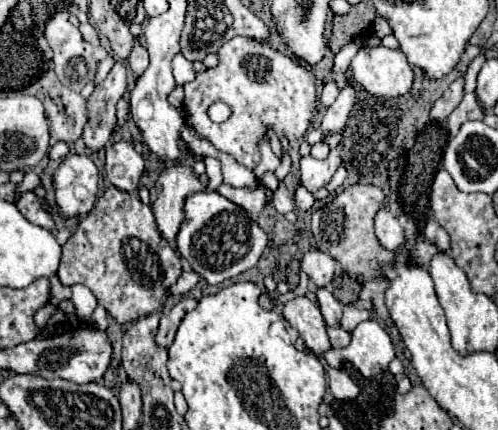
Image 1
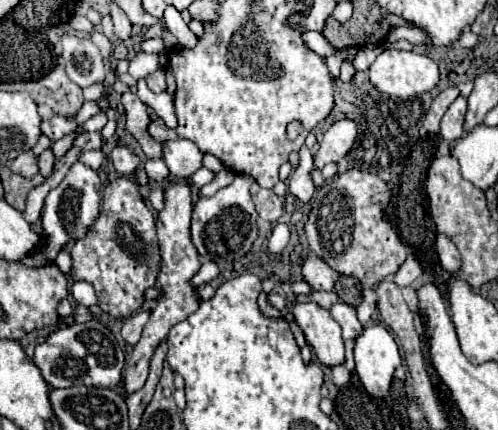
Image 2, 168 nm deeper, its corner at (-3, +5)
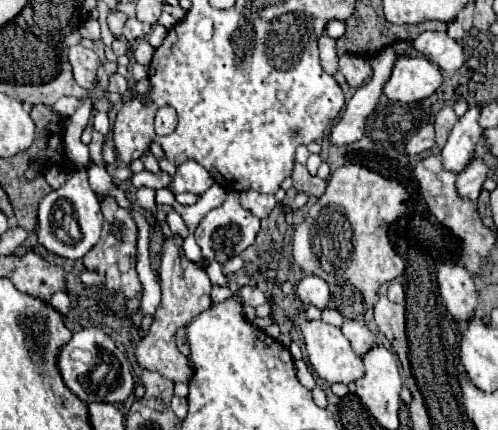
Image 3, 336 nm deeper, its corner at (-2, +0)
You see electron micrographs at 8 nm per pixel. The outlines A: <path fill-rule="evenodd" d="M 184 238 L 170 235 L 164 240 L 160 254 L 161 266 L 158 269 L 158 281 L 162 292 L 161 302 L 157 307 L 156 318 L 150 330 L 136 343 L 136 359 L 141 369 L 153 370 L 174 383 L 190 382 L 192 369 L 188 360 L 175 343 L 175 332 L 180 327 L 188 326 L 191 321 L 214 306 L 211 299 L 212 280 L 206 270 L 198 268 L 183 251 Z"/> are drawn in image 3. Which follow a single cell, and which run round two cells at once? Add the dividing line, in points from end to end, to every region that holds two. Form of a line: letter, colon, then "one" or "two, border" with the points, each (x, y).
A: one

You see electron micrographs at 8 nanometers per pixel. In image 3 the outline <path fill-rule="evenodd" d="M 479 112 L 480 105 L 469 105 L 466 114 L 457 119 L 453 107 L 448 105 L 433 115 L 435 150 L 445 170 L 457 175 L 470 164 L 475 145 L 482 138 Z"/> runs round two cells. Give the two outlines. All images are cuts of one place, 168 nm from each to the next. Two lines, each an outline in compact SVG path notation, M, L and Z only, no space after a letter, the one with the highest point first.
M448 105L444 106L439 112L433 115L432 124L435 132L435 150L439 151L445 146L448 136L455 123L458 122L453 107Z
M469 105L466 114L453 126L445 146L438 151L445 170L457 175L470 164L475 145L482 138L479 112L480 105Z

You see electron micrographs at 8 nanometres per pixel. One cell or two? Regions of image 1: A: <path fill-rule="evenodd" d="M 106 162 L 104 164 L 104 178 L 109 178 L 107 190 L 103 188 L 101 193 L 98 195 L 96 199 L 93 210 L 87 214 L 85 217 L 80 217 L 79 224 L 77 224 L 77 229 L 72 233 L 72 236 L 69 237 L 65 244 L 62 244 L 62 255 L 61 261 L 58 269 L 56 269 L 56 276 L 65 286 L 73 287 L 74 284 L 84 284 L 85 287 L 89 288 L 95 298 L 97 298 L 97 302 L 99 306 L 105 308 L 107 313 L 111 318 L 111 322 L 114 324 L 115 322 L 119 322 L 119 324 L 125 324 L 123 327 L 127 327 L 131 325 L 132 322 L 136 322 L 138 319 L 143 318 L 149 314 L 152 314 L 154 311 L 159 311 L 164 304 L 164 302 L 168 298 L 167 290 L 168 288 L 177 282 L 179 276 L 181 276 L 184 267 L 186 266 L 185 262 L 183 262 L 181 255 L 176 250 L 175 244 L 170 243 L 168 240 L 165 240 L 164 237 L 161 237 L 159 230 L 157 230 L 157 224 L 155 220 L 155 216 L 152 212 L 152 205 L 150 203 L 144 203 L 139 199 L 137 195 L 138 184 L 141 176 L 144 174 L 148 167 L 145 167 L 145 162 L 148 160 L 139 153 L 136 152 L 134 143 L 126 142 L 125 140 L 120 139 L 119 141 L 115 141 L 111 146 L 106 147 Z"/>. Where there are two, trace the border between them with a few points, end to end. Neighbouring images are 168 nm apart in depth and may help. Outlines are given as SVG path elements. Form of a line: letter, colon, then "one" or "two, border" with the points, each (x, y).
A: two, border (109, 185), (112, 184), (120, 189), (136, 194)

